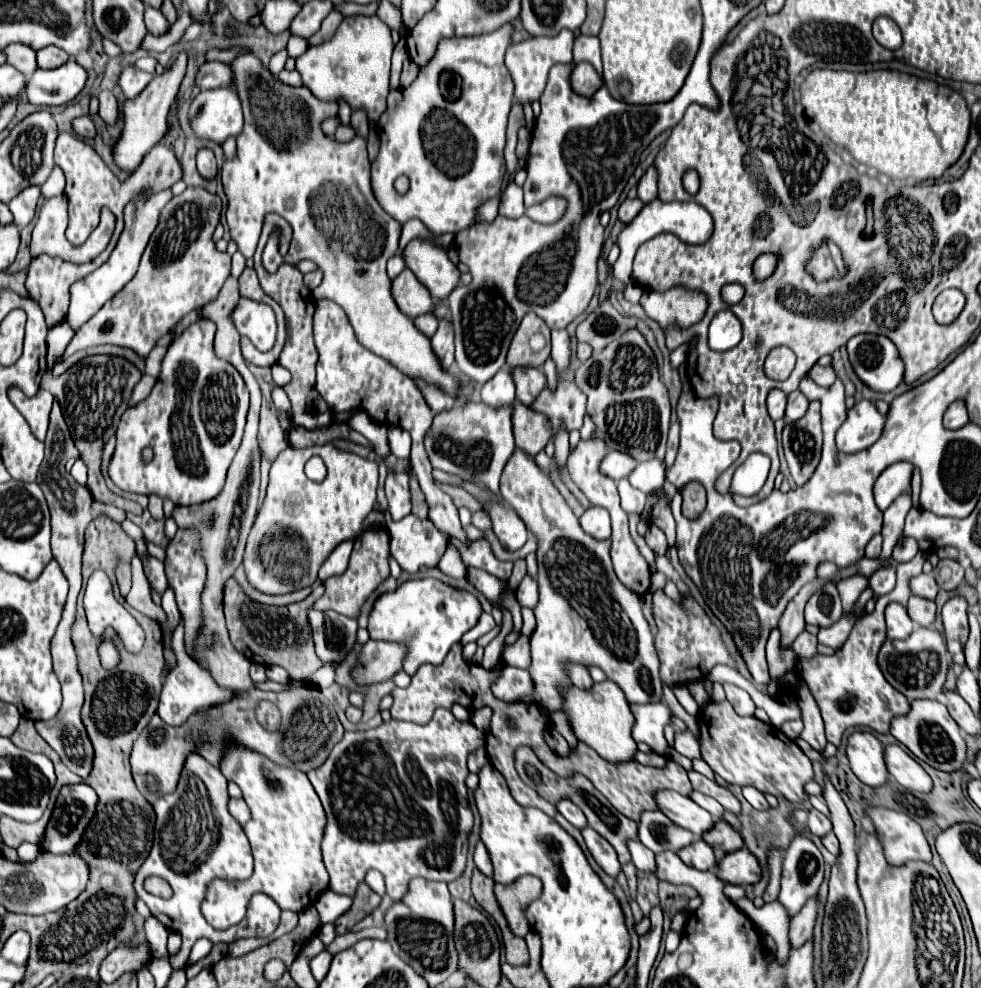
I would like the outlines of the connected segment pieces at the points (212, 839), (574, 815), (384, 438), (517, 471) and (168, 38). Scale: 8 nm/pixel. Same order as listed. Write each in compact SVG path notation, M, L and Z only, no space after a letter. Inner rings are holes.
M194 754L194 756L188 756L186 764L184 764L184 770L182 770L182 776L180 776L180 782L178 782L178 788L172 792L172 794L166 794L164 798L160 798L156 804L154 804L154 810L156 810L156 832L154 832L154 846L146 858L146 862L140 866L138 874L136 874L136 882L134 882L134 888L136 888L136 894L140 900L146 902L146 906L150 908L152 916L158 918L168 930L172 932L178 932L182 936L182 948L170 956L170 966L172 968L184 968L186 962L188 962L188 956L190 956L190 950L194 946L194 942L198 938L210 938L212 942L234 942L238 938L252 938L252 936L258 936L258 938L266 938L270 936L276 926L278 926L278 920L280 920L280 906L266 894L254 894L248 902L248 912L244 916L244 920L236 926L230 926L226 930L216 930L212 928L206 918L202 916L202 902L204 902L204 896L206 896L206 890L208 890L208 884L214 880L214 878L250 878L252 876L252 852L250 852L250 844L248 844L248 838L242 830L242 826L230 816L228 812L228 788L226 788L228 780L224 778L224 774L214 768L212 764L208 764L202 756ZM148 876L160 876L164 878L172 890L174 890L174 896L170 900L162 900L158 896L150 896L146 890L144 890L144 880Z
M564 798L564 800L560 800L560 802L556 804L556 808L558 808L558 812L560 812L570 824L574 824L578 830L582 830L584 826L588 826L584 814L580 812L580 808L574 806L574 802L570 802L570 800Z
M360 412L360 414L354 414L350 420L348 420L350 428L358 430L372 446L374 446L374 452L386 460L390 454L390 442L388 442L388 426L386 424L380 424L376 420L372 420L368 414Z
M520 448L514 450L504 466L500 494L538 538L540 600L534 608L536 630L530 638L530 674L536 692L530 700L546 706L550 712L560 712L564 698L558 690L568 690L572 686L572 680L566 674L566 664L582 664L602 668L632 704L660 702L662 678L654 638L642 614L638 594L626 588L614 572L610 540L596 540L580 528L578 518L568 508L550 476Z
M168 32L168 34L164 34L164 36L152 36L152 34L148 34L148 38L144 38L144 50L154 50L154 52L164 52L168 46L172 46L172 44L176 44L178 40L174 40L174 36L172 36L172 32Z

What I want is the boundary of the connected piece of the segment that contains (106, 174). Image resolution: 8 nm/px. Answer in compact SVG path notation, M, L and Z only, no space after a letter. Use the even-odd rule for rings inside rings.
M58 132L58 140L56 140L56 148L54 148L54 164L60 166L64 170L64 176L66 176L64 194L68 196L68 216L70 216L66 238L72 246L82 246L88 240L88 236L94 232L94 228L100 222L102 208L108 208L116 214L116 230L114 230L114 240L112 240L112 244L116 246L116 240L120 238L120 234L124 230L126 204L132 200L138 200L140 196L154 194L156 190L166 190L182 176L180 164L176 160L172 148L168 148L164 144L156 144L144 156L144 160L134 170L134 174L126 182L122 182L104 164L104 160L98 156L96 150L72 132Z

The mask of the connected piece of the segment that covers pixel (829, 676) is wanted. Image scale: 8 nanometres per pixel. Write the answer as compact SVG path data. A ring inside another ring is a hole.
M918 552L912 562L898 564L896 588L890 594L878 598L876 610L872 614L864 614L862 618L858 618L856 626L852 628L848 640L844 642L844 646L840 650L836 650L832 656L818 654L812 660L802 660L800 666L798 666L800 674L808 682L810 690L812 690L812 694L814 694L818 706L820 706L820 712L822 712L822 718L824 718L824 724L826 724L826 738L834 746L840 746L840 738L846 732L846 728L850 728L850 726L860 726L860 724L870 726L870 722L872 722L874 726L882 728L882 722L884 722L884 730L880 730L880 732L886 734L888 728L890 728L890 720L894 716L906 714L910 710L908 700L898 690L894 690L886 682L886 678L882 676L882 672L876 664L876 656L878 656L880 646L886 640L884 608L890 602L900 602L900 604L908 602L908 598L910 598L908 578L922 572L922 564L926 562L924 556L926 556L924 552ZM880 710L884 710L884 714ZM876 720L880 720L880 724L876 724Z

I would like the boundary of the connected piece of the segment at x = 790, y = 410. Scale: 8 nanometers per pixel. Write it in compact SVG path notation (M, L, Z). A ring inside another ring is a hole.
M794 390L794 392L790 392L788 394L788 406L786 406L786 420L788 422L794 422L794 420L798 420L800 416L804 416L806 414L806 410L808 410L808 398L800 392L800 390Z

